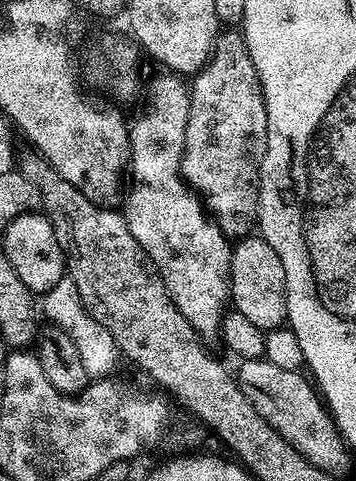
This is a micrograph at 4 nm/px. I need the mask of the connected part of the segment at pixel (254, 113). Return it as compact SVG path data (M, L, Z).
M237 31L227 32L227 36L219 35L206 67L189 85L190 109L180 173L221 232L228 238L243 238L255 231L258 222L258 183L268 138L268 114L246 42Z

